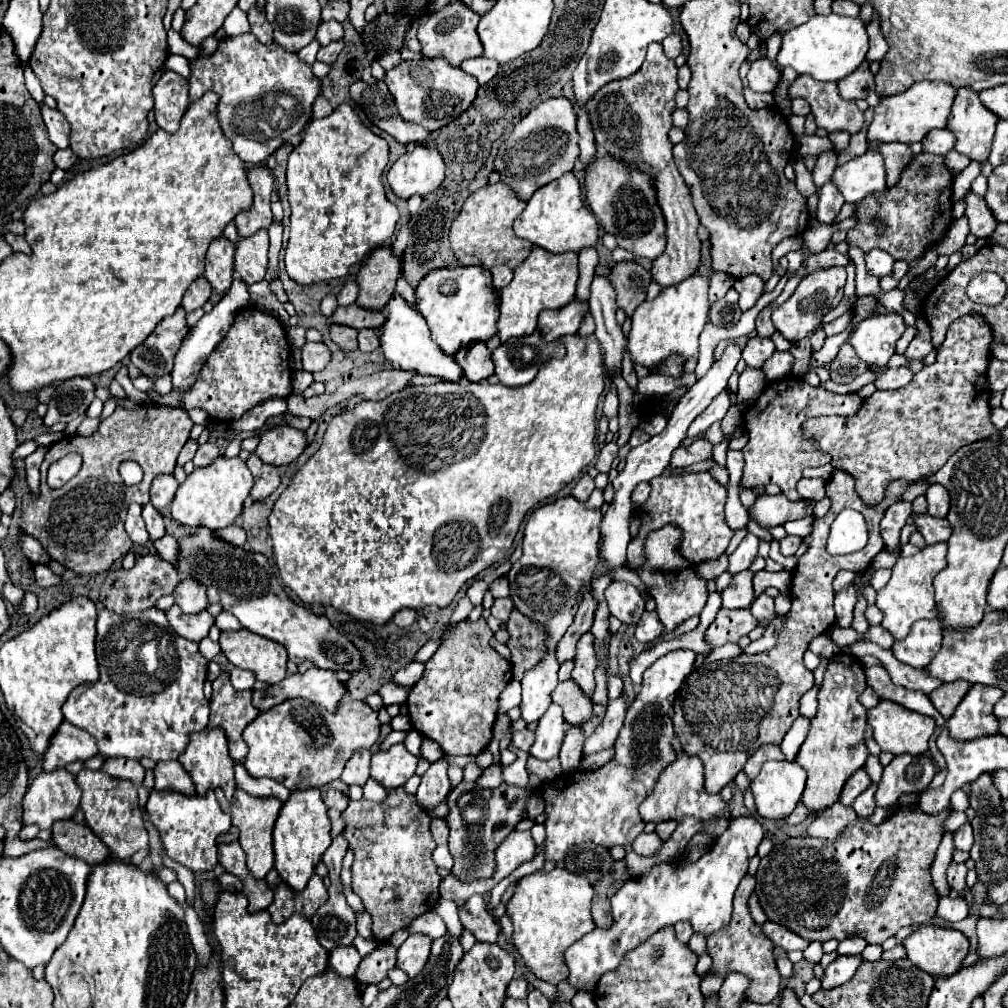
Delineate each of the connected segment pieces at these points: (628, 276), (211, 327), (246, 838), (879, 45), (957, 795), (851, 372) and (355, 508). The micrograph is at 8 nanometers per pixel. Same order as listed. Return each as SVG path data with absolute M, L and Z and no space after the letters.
M635 260L617 262L611 266L611 274L607 276L617 292L617 306L631 316L635 308L645 300L647 286L651 282L649 272Z
M237 278L237 280L233 280L231 288L223 294L223 298L215 304L215 308L213 308L209 314L205 314L205 316L197 322L197 326L189 330L187 338L183 340L183 344L181 344L181 348L179 348L177 356L175 356L175 366L173 366L173 372L171 372L171 376L173 376L173 388L175 388L175 390L187 390L187 388L197 380L197 374L199 374L201 366L205 364L207 356L209 356L211 350L219 344L219 340L223 340L223 336L227 334L229 326L233 324L237 312L239 312L241 308L245 308L247 304L249 304L247 286L243 286L243 282Z
M235 790L235 802L229 812L233 816L233 826L239 828L239 844L247 854L247 868L255 878L265 878L265 874L273 868L273 822L281 808L281 800L277 798L255 798L243 790Z
M873 18L867 24L867 34L869 34L869 52L867 52L867 60L881 60L887 52L887 42L879 30L879 22L877 18Z
M956 790L950 798L951 808L955 811L964 812L969 806L969 798L967 794L962 790Z
M845 342L839 350L839 354L833 358L833 362L829 364L829 378L835 384L849 384L853 382L859 374L863 374L865 370L869 370L869 366L865 362L861 362L855 356L855 350L849 342Z
M575 332L571 336L561 336L561 342L567 354L563 358L549 358L539 368L535 380L527 386L507 388L503 384L493 386L489 382L439 382L433 386L409 386L405 390L393 392L385 400L361 400L355 404L355 408L339 412L329 422L321 448L293 476L291 484L275 500L269 514L269 536L273 538L275 564L283 584L291 588L305 604L329 604L357 620L385 624L395 612L403 608L425 610L429 606L449 606L467 580L477 576L481 570L499 564L507 556L525 514L541 500L557 494L563 486L567 486L595 456L595 408L605 388L603 350L599 348L599 340L595 340L593 334L581 336Z

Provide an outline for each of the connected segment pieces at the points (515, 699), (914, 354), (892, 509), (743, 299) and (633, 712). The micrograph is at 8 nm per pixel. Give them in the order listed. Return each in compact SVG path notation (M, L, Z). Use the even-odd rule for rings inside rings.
M511 680L505 686L505 690L501 692L501 696L499 696L499 710L497 710L497 714L503 716L507 710L519 706L519 702L521 702L521 684L517 680Z
M919 316L915 326L917 326L917 336L911 340L909 348L905 350L907 360L923 360L929 352L935 350L931 344L931 330L927 328L927 320L923 316Z
M895 502L887 508L887 512L881 520L881 536L883 536L887 548L897 546L899 532L905 526L905 520L909 516L911 516L911 504L909 502Z
M751 274L751 276L737 278L733 288L739 292L739 306L741 306L741 310L749 310L751 306L755 306L755 302L765 292L765 282L759 276Z
M675 650L653 662L643 674L643 688L627 708L625 724L615 742L615 756L601 768L589 772L563 774L559 780L543 782L537 790L545 800L545 860L563 862L567 850L581 842L595 842L603 848L627 848L643 832L645 822L637 808L651 792L659 772L675 760L673 722L669 716L669 696L677 692L683 678L693 670L695 652Z

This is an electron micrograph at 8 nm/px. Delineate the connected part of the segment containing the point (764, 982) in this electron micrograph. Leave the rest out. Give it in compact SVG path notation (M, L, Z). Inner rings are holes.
M749 874L743 876L743 880L739 882L739 888L735 890L735 898L733 898L733 918L725 930L707 938L707 952L713 960L713 966L711 966L713 972L717 972L721 976L725 976L727 972L741 972L741 974L749 976L753 982L747 988L747 1000L759 1002L759 1004L769 1004L775 1000L775 996L781 990L781 976L775 966L775 956L773 956L775 946L763 934L761 926L753 922L753 918L749 914L747 900L753 894L753 888L755 888L755 876L749 876Z

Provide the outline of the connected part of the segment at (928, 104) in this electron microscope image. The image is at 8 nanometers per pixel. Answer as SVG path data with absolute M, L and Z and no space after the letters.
M919 82L907 88L905 92L881 98L875 106L875 116L867 128L869 142L919 142L929 130L945 128L951 114L955 88L945 82Z

